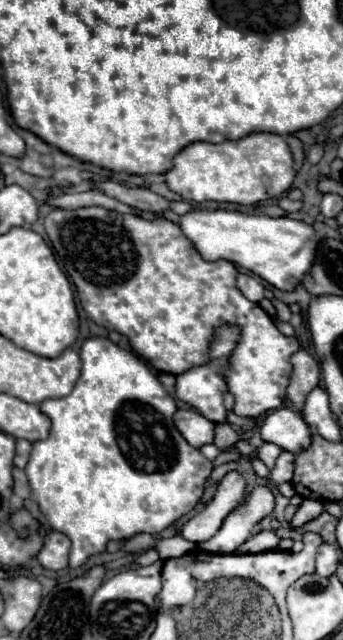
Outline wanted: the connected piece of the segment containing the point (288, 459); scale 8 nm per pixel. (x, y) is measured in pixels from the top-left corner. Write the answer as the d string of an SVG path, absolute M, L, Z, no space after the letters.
M282 452L274 464L274 470L270 470L270 476L266 478L268 484L278 486L282 482L290 482L292 472L294 472L294 454L292 452Z

